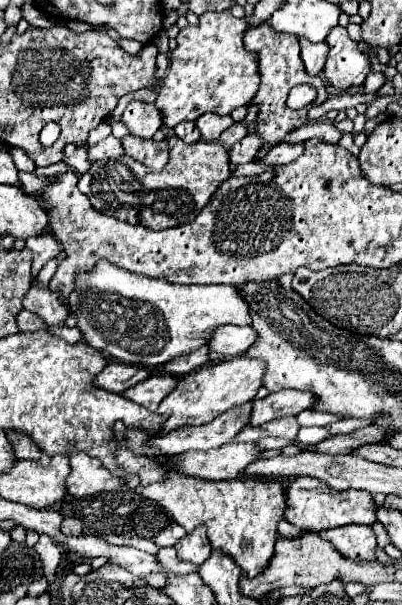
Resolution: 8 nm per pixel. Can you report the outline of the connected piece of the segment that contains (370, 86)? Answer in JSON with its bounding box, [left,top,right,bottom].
[364,73,386,93]

